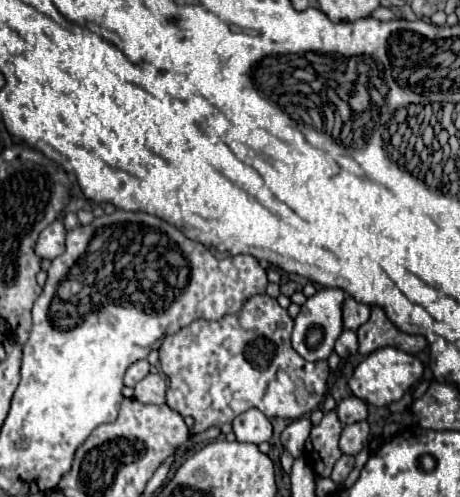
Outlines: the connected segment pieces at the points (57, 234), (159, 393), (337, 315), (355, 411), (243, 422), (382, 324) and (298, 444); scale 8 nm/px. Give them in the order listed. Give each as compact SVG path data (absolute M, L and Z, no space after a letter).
M55 221L55 223L47 225L41 231L39 241L35 245L37 255L43 259L55 259L57 255L61 255L63 247L65 247L65 233L67 233L67 229L63 227L63 221Z
M147 375L135 385L135 399L141 403L163 405L165 403L165 381L159 375Z
M319 289L313 297L309 297L301 305L301 311L295 317L291 345L305 361L321 361L331 355L335 339L343 331L343 319L341 319L343 299L345 299L345 293L339 289Z
M347 397L337 405L337 415L343 425L351 425L367 419L367 405L357 397Z
M249 409L241 413L233 421L233 431L237 435L237 441L245 443L263 443L271 439L271 423L259 409Z
M371 307L369 321L357 329L359 353L369 355L379 347L397 347L397 327L387 319L381 307Z
M307 417L289 423L289 425L281 431L281 445L293 455L293 459L301 457L303 445L305 445L305 439L307 439L309 431L311 431L311 421L309 421Z

